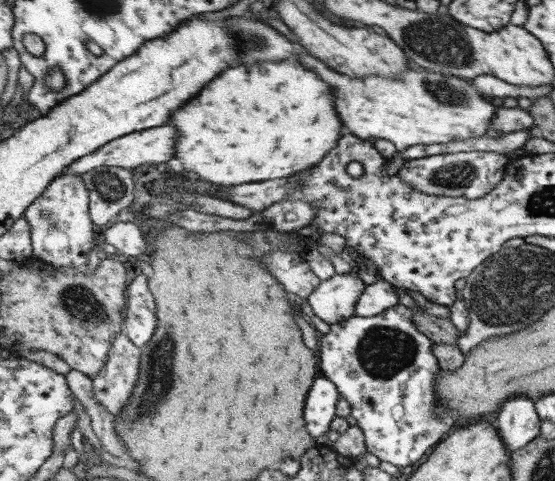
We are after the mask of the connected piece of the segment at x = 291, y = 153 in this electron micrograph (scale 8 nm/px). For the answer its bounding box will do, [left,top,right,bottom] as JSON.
[173,62,343,184]

